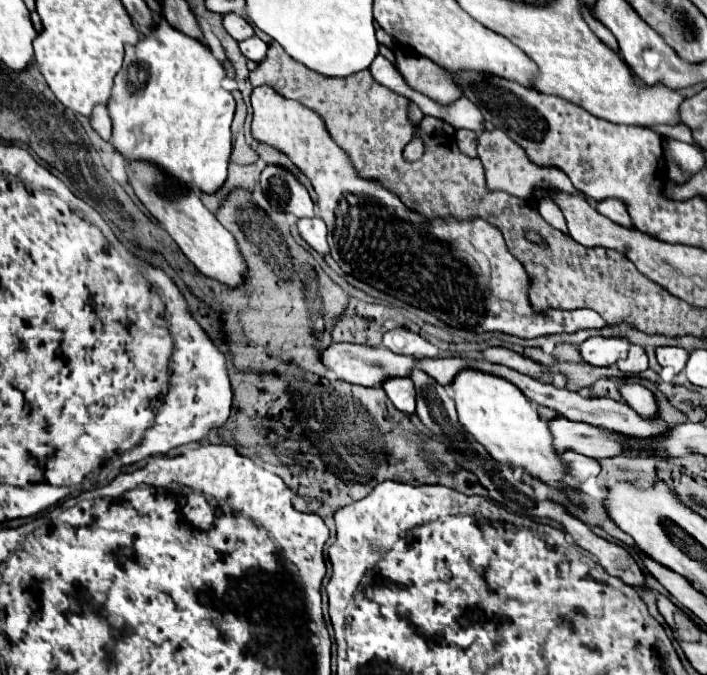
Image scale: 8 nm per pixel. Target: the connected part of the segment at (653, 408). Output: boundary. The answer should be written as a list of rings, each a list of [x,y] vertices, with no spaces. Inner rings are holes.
[[[623,384],[621,386],[621,396],[631,408],[635,408],[635,412],[639,412],[639,416],[659,416],[655,398],[645,386],[641,386],[641,384]]]

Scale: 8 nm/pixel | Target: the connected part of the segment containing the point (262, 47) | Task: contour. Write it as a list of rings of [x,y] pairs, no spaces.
[[[251,36],[251,38],[243,40],[243,42],[239,42],[239,48],[241,48],[243,56],[247,60],[253,60],[253,62],[263,60],[263,56],[267,54],[267,44],[263,40],[259,40],[257,36]]]

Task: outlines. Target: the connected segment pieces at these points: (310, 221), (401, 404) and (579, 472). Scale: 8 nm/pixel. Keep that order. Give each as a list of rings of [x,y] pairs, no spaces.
[[[303,218],[297,220],[297,230],[299,236],[321,256],[329,254],[329,244],[327,244],[327,226],[319,218]]]
[[[389,380],[383,384],[383,390],[399,412],[407,416],[415,414],[415,386],[411,380]]]
[[[573,450],[563,452],[563,460],[567,460],[567,466],[571,468],[571,476],[575,476],[575,480],[579,480],[579,482],[583,482],[591,476],[597,476],[601,470],[601,466],[595,458],[587,458]]]

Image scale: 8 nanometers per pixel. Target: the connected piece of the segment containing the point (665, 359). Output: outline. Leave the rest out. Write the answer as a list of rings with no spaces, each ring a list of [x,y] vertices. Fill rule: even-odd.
[[[667,346],[665,348],[657,348],[659,366],[661,368],[669,366],[669,368],[675,370],[675,374],[679,374],[685,368],[687,358],[689,358],[689,354],[683,348],[667,348]]]

